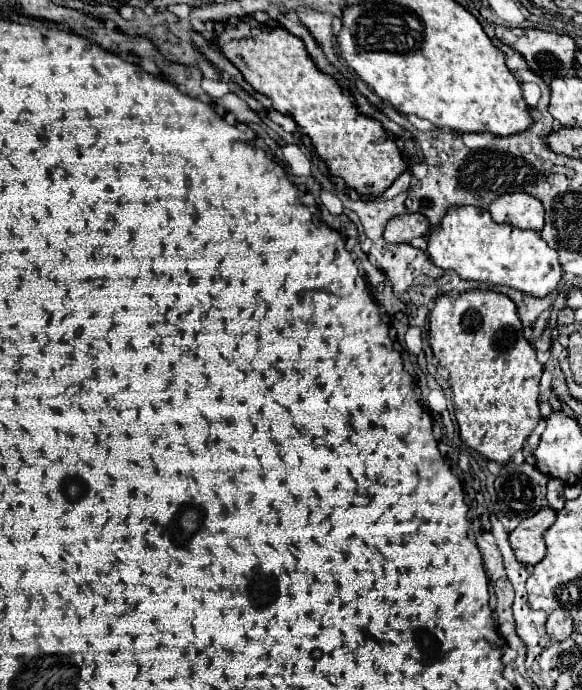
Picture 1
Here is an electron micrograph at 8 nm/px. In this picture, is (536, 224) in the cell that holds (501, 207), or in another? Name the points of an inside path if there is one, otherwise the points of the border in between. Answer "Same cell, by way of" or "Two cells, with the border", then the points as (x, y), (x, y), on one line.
Same cell, by way of (513, 211), (523, 218), (534, 220)

